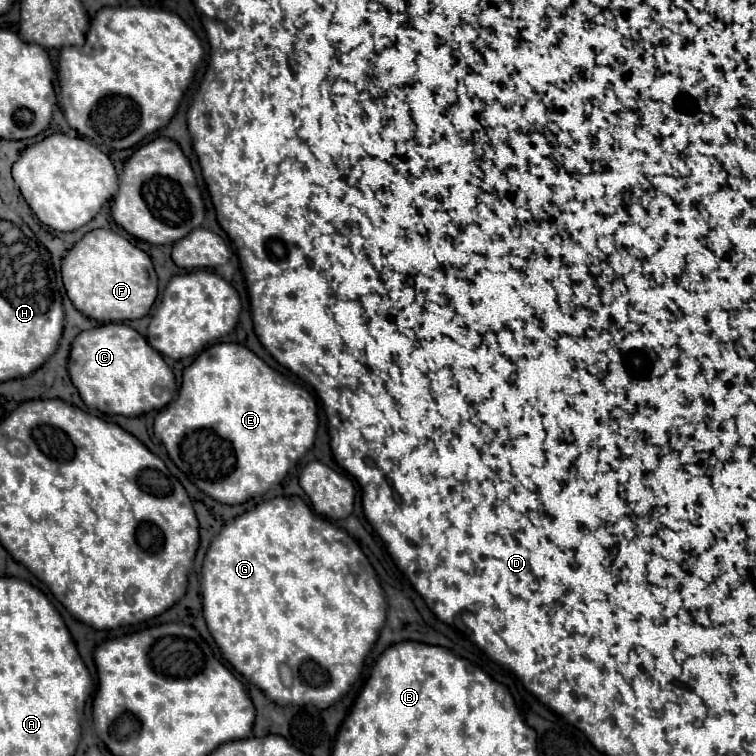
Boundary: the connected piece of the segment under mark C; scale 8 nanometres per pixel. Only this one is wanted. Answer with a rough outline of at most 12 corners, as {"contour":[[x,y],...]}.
{"contour":[[126,323],[82,331],[70,379],[106,415],[170,403],[172,369]]}

